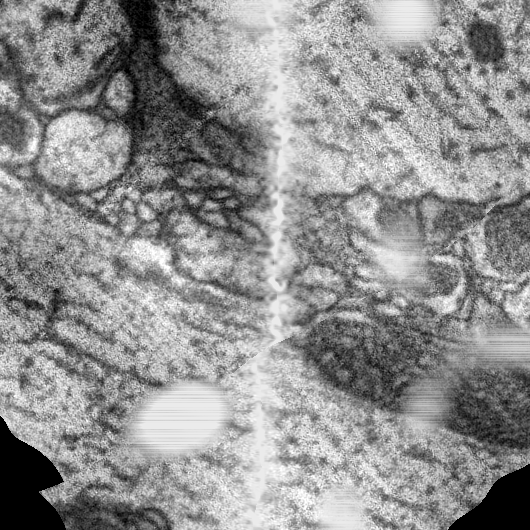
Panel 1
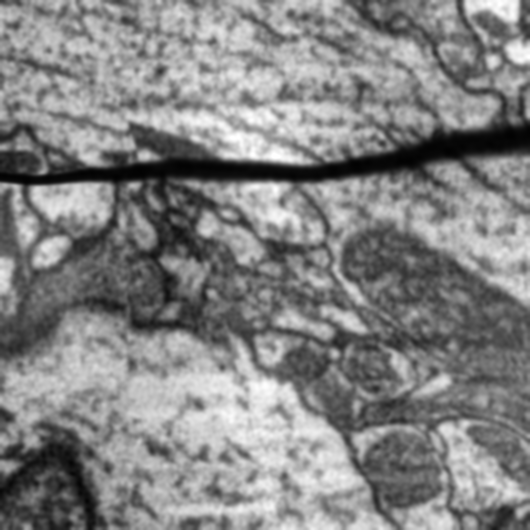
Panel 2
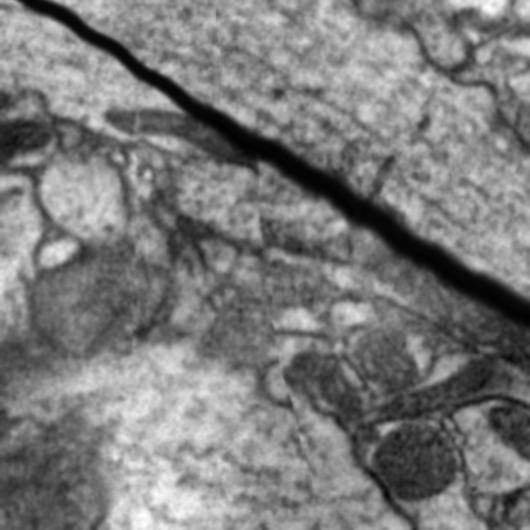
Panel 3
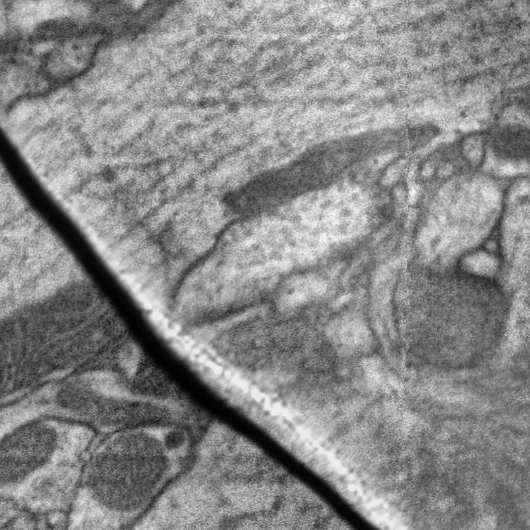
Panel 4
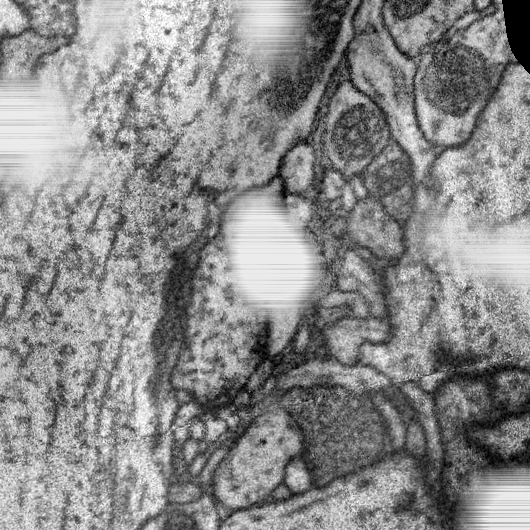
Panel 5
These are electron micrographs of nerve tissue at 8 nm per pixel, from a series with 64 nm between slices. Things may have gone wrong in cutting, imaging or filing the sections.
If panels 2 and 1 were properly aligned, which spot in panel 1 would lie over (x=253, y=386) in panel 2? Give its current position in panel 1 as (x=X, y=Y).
(x=380, y=167)

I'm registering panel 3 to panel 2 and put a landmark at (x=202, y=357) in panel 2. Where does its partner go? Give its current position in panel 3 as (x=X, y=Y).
(x=208, y=361)

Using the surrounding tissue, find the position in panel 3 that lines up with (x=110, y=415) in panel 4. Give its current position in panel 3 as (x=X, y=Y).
(x=437, y=401)

